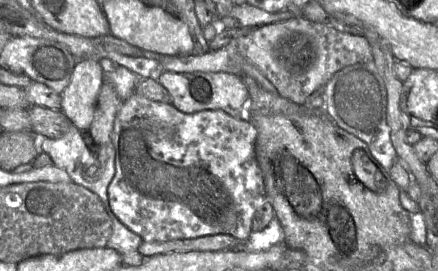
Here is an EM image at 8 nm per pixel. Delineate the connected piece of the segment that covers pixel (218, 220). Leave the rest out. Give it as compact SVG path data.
M134 92L123 102L114 122L112 144L115 149L115 175L108 186L108 198L116 217L143 241L164 242L177 239L192 239L207 235L229 234L240 241L247 241L252 232L252 221L257 208L266 200L262 171L255 153L257 130L249 119L235 118L222 110L205 110L185 114L171 103L149 100Z

